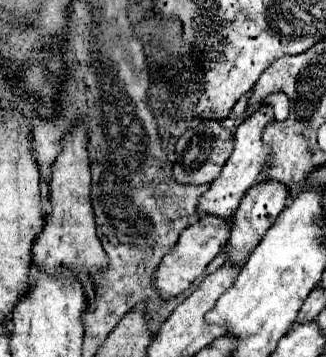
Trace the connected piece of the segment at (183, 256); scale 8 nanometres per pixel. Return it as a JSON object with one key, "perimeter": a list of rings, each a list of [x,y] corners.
{"perimeter":[[[202,214],[198,216],[198,222],[194,222],[192,226],[188,226],[178,242],[174,244],[174,248],[162,258],[160,266],[156,268],[154,272],[154,286],[156,290],[160,292],[160,298],[162,300],[168,300],[172,296],[178,296],[182,294],[198,276],[202,276],[204,268],[210,264],[210,260],[222,250],[222,244],[226,244],[228,240],[228,234],[230,234],[230,220],[222,220],[218,216],[208,216],[208,214]]]}

